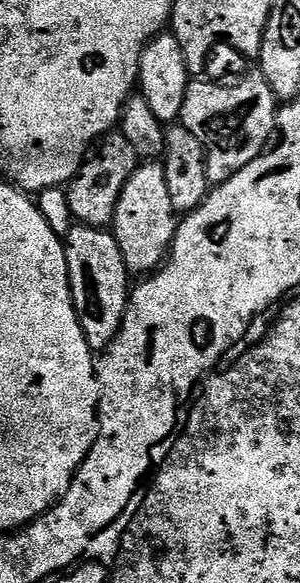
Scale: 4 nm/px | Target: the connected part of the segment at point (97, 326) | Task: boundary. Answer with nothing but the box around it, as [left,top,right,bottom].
[65,224,129,351]

